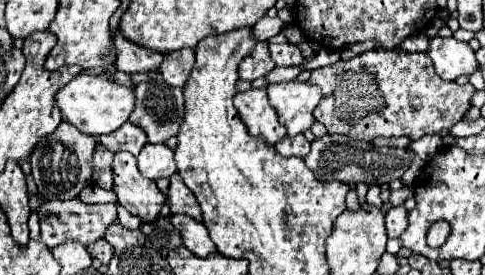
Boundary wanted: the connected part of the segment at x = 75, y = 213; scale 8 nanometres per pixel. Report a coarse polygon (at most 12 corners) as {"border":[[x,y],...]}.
{"border":[[46,201],[38,209],[42,241],[84,247],[116,223],[116,203]]}

